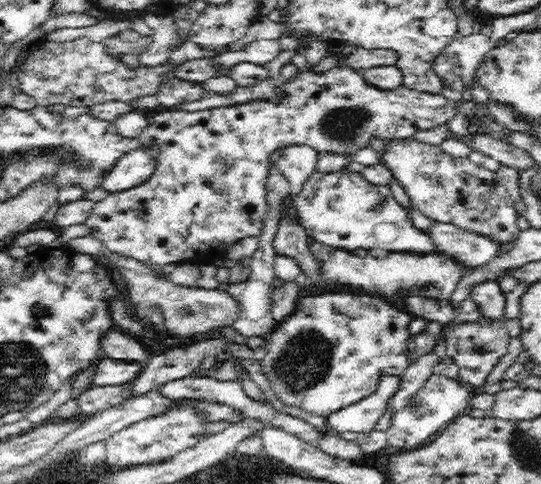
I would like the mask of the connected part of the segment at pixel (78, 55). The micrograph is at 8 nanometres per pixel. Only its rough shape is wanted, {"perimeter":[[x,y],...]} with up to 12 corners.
{"perimeter":[[88,37],[42,39],[16,66],[42,106],[155,94],[163,65],[128,69]]}

